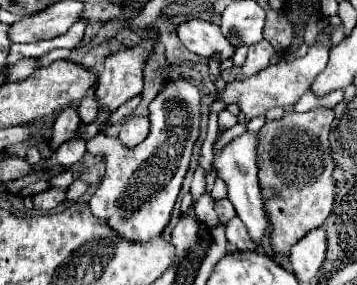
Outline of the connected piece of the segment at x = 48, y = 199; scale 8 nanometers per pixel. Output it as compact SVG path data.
M52 187L48 191L42 191L42 193L34 195L32 201L34 201L36 211L46 213L46 211L50 211L50 209L54 209L54 207L58 207L58 205L62 205L66 201L66 189Z

